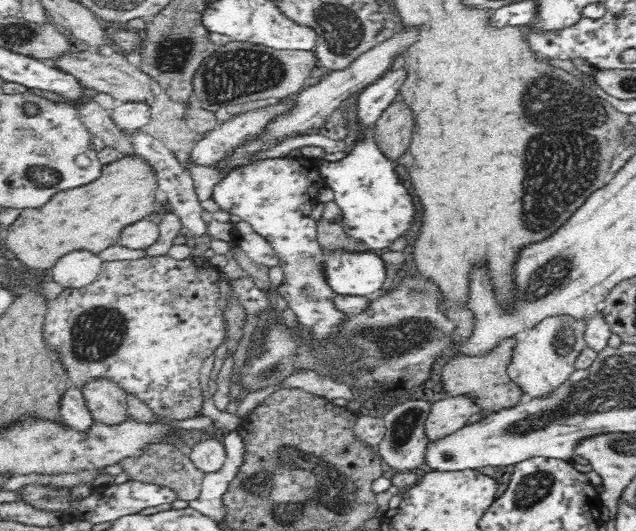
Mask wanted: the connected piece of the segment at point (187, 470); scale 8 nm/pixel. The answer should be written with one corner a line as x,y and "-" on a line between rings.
149,444
139,457
125,458
119,464
122,471
129,475
129,480
170,488
175,492
177,499
189,502
199,498
201,494
204,472
198,470
190,456
183,454
176,444

